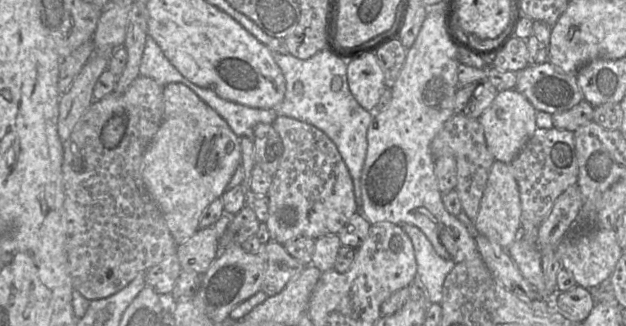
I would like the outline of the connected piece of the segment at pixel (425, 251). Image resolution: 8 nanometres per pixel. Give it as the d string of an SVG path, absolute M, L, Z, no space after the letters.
M400 224L400 226L413 244L418 284L427 293L429 303L441 304L444 281L456 264L439 256L418 227L410 224Z

